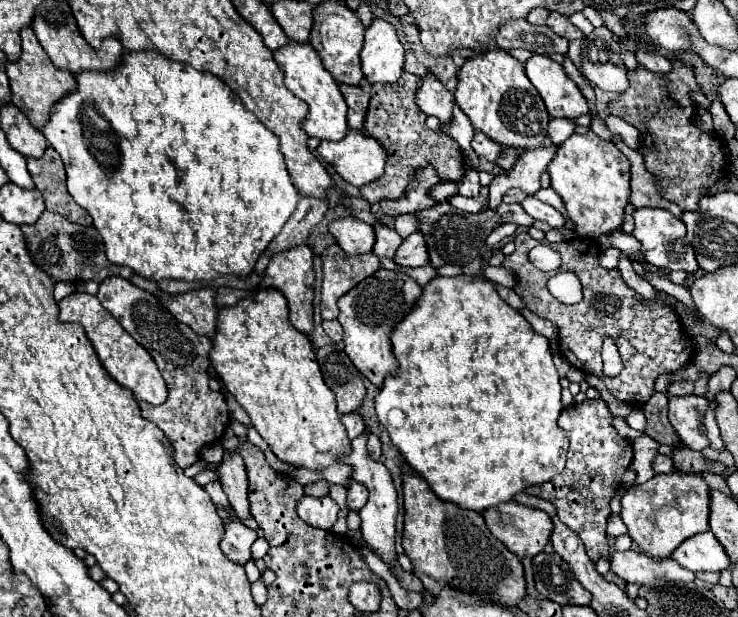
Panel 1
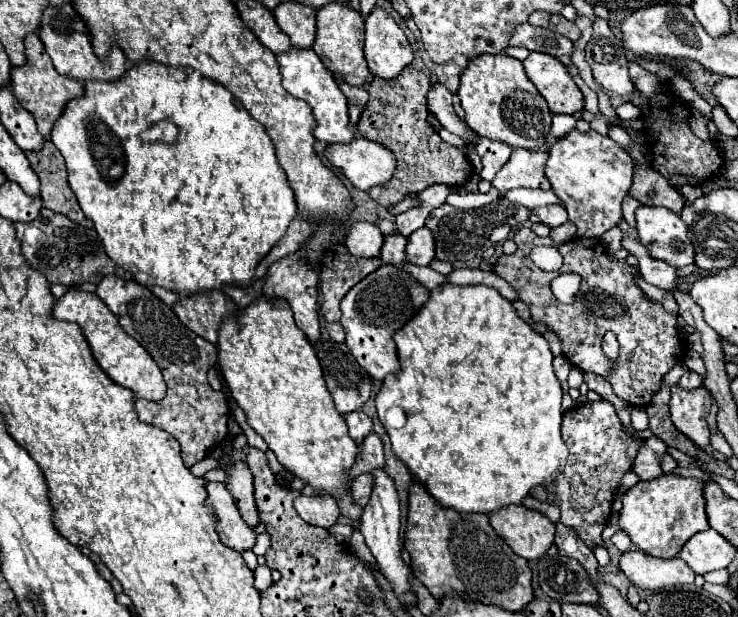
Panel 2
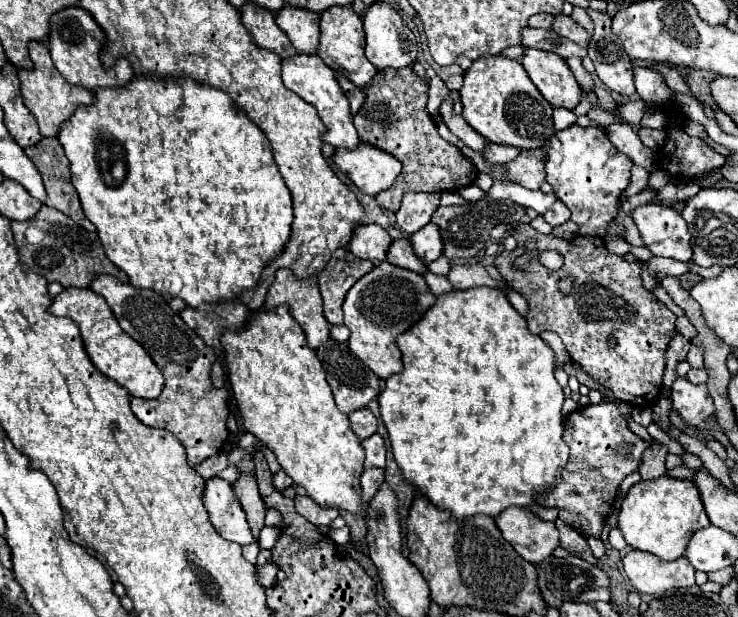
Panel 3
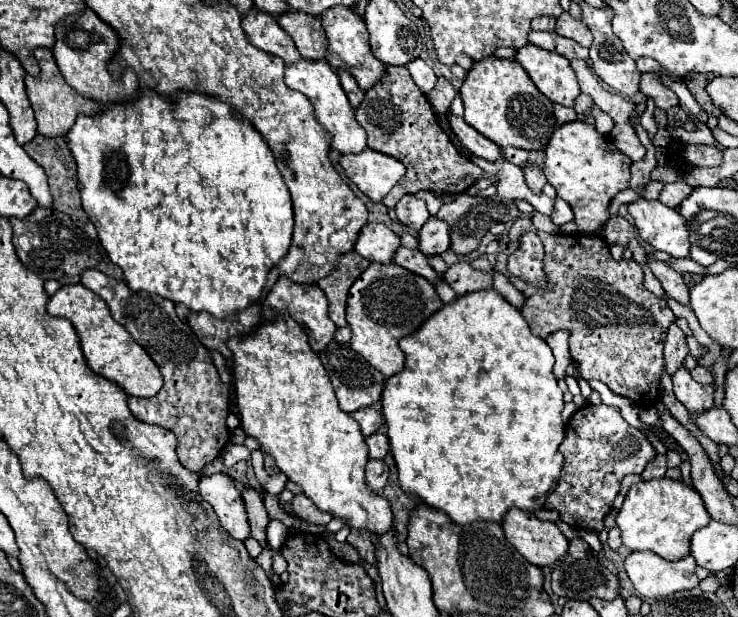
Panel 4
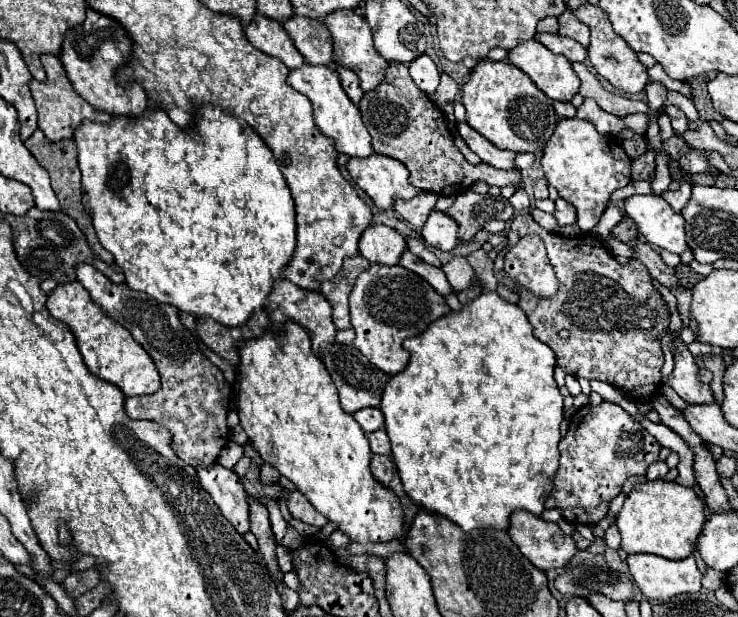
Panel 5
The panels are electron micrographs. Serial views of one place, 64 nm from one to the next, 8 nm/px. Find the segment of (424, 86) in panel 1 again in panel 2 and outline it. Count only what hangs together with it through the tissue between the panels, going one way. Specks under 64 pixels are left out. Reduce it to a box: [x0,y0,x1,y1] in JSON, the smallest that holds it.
[428,84,476,144]

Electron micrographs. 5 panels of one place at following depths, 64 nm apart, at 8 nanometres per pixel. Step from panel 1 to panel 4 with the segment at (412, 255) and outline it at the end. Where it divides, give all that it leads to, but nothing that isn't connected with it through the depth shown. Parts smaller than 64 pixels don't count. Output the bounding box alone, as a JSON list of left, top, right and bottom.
[418,216,450,256]

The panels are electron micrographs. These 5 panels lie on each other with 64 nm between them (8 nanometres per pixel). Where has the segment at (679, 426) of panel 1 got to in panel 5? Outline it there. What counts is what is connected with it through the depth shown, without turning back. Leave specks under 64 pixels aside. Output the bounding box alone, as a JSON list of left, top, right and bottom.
[668,338,714,404]

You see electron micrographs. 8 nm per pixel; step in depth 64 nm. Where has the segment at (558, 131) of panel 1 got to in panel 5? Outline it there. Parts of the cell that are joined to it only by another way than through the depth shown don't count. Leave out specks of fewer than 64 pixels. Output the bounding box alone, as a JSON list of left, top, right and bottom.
[554,100,576,118]

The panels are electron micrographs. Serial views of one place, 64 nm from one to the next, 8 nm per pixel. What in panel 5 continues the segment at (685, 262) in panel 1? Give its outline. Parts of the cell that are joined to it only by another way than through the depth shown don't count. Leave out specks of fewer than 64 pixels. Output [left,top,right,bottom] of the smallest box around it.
[624,196,688,254]

